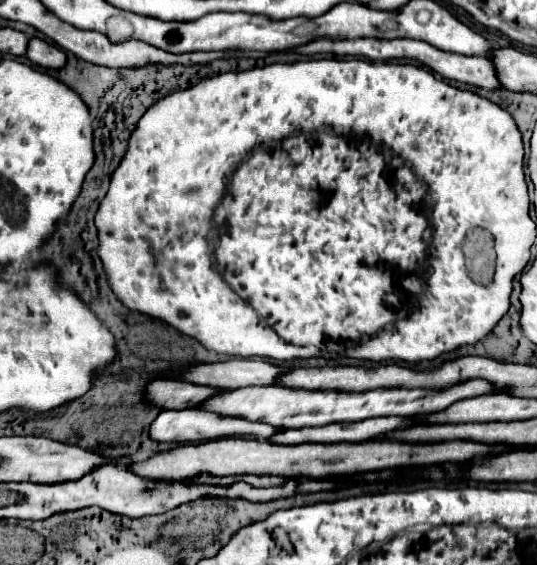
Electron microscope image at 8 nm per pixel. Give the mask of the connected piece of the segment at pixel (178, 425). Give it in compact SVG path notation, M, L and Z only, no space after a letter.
M192 408L190 410L164 410L150 424L150 438L154 438L156 442L176 442L176 444L206 442L206 440L216 440L224 436L242 436L242 434L254 434L256 438L266 440L268 436L276 432L278 428L272 428L262 422L246 422L242 418L222 418L218 414L210 414L206 410L196 410L196 408L194 410Z

